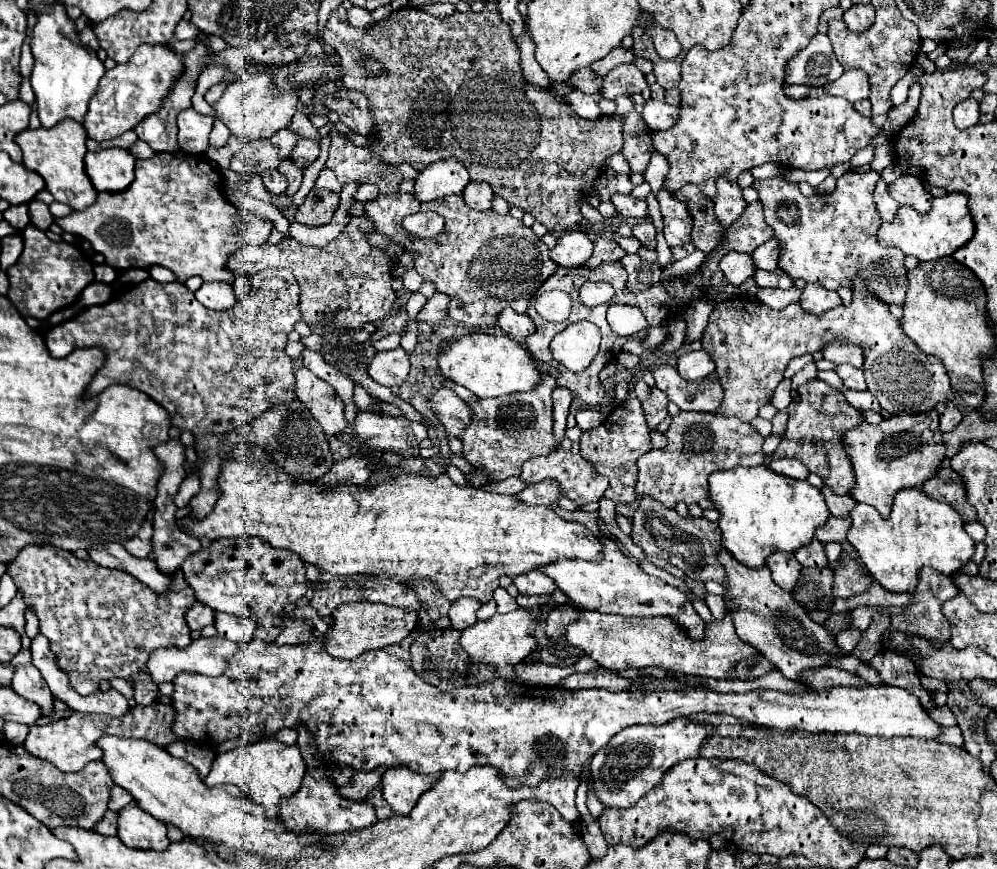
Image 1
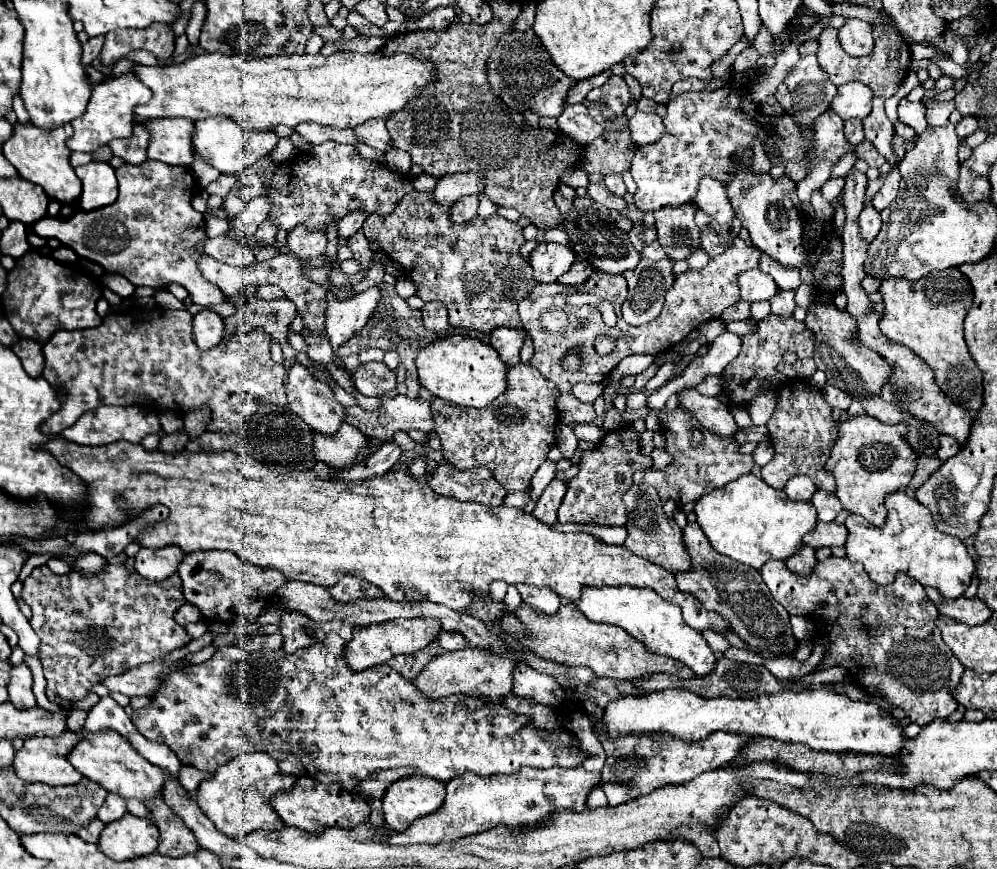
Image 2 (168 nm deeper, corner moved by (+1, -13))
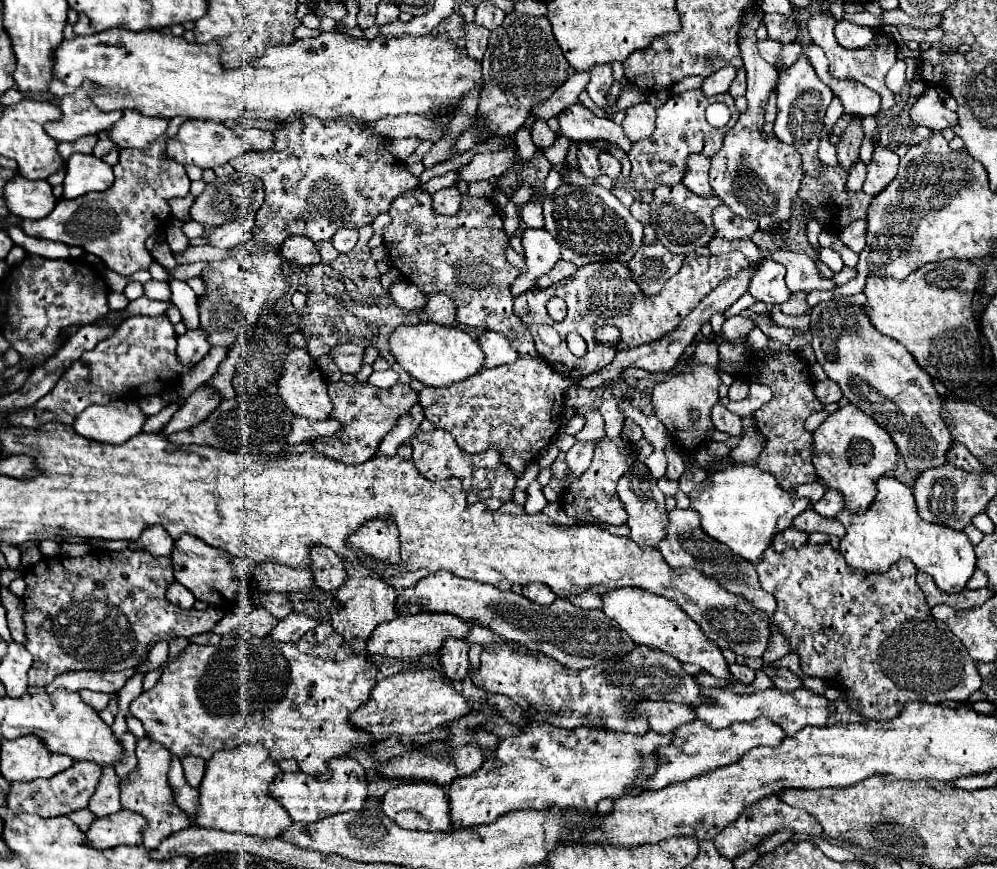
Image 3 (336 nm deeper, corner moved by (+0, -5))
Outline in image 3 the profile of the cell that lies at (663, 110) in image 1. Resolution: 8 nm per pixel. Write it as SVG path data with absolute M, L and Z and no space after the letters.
M639 103L625 111L623 129L631 141L647 137L649 133L653 133L653 127L655 127L655 107L651 107L649 103Z

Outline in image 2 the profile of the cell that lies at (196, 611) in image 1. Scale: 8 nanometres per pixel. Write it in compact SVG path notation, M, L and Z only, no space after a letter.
M186 603L186 605L182 605L182 607L176 611L174 619L176 619L176 623L180 623L182 627L186 627L188 623L198 623L198 621L200 621L200 611L198 611L194 605Z

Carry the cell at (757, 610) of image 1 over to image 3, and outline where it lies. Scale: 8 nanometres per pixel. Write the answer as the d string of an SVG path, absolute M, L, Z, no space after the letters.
M673 509L669 511L669 523L667 523L667 535L665 541L659 543L659 551L663 553L663 559L671 565L671 567L691 567L691 569L701 569L705 575L715 577L717 583L721 587L725 587L731 593L739 593L743 595L747 601L751 601L757 609L765 611L769 617L773 617L773 611L777 607L773 595L769 595L767 591L761 589L759 579L757 579L757 571L755 565L749 563L747 559L741 559L739 555L735 555L733 551L729 551L729 547L717 543L715 539L711 539L709 535L705 535L699 527L699 515L693 509Z

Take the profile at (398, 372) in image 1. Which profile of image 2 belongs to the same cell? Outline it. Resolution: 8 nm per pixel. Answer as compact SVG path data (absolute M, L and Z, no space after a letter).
M362 363L358 371L354 371L354 385L362 395L380 397L396 389L398 381L386 363Z

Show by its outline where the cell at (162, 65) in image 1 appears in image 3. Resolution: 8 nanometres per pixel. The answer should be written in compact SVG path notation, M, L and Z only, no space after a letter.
M85 83L83 89L65 95L59 101L59 109L61 109L61 119L47 123L45 131L47 135L51 135L51 139L55 141L75 141L83 135L97 135L103 129L113 127L113 123L117 123L121 119L121 111L109 111L103 113L101 109L95 107L95 103L89 97L91 87Z

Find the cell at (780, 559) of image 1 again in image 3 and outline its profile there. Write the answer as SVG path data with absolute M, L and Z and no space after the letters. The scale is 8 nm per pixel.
M825 543L785 549L783 553L769 547L755 569L761 587L777 601L773 623L779 633L787 637L791 653L799 655L803 673L833 681L835 687L845 693L845 701L851 711L869 719L887 720L899 715L903 705L909 701L965 701L971 693L981 689L981 677L975 661L949 627L933 619L931 609L925 603L925 595L915 583L917 569L909 559L899 559L887 573L869 573L849 567L841 553Z

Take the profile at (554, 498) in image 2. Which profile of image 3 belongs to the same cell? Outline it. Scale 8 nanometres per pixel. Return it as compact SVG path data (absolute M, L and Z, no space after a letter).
M575 441L575 445L567 451L567 465L571 465L571 473L563 481L565 485L569 485L573 477L579 477L589 467L597 443L599 441Z

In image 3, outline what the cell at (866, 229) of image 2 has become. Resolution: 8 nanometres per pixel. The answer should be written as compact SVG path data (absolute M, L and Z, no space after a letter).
M855 221L849 227L845 227L839 233L839 239L843 245L847 245L851 251L861 253L861 249L865 247L865 221Z

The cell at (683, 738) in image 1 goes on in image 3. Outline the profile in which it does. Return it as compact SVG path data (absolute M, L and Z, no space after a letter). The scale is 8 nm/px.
M759 717L751 723L733 723L725 729L711 729L707 723L701 723L701 719L695 719L691 723L681 725L675 731L673 743L669 747L661 747L657 773L651 779L639 781L639 783L643 783L643 787L649 791L657 791L661 787L667 787L667 785L673 785L679 781L687 781L693 777L701 777L709 771L735 763L737 759L741 759L741 755L745 751L749 751L753 747L759 747L759 745L777 747L777 745L781 745L781 739L785 739L785 731L777 723L763 719L763 717Z

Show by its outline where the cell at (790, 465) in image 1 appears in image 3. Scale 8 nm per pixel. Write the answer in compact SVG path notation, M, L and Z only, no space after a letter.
M815 481L815 483L805 483L805 485L795 487L795 493L797 493L799 497L809 499L811 503L817 503L817 501L825 495L825 487L823 487L819 481Z

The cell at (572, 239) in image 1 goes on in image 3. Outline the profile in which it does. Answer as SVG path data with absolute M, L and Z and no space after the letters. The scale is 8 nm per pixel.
M527 227L523 231L523 247L525 247L525 257L527 257L529 271L527 271L527 275L521 275L513 283L513 287L511 287L513 297L529 291L533 287L533 283L541 275L545 275L547 271L551 271L553 265L561 259L559 243L545 229Z

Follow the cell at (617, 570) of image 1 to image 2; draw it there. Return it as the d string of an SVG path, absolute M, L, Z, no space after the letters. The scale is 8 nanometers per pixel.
M584 587L580 599L574 601L574 605L588 619L596 623L618 625L626 629L632 637L646 643L650 651L682 661L684 665L692 667L692 671L698 677L708 675L708 671L712 671L714 667L716 657L712 649L708 647L706 639L702 637L702 633L698 633L696 629L688 627L688 623L684 623L680 607L666 603L656 591L648 587L644 589L638 589L638 587Z

